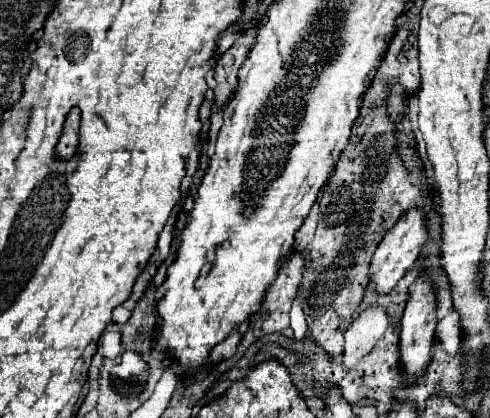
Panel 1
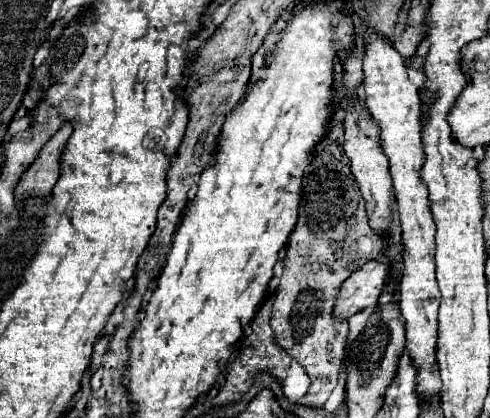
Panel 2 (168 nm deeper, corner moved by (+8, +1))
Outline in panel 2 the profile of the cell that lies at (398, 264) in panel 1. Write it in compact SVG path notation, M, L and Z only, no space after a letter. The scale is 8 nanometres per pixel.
M372 260L360 270L356 270L340 288L340 294L336 298L336 306L332 306L332 312L340 320L348 320L352 314L374 306L382 294L382 288L388 278L390 264Z

